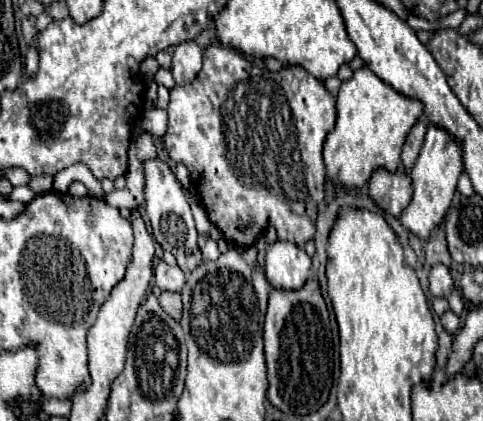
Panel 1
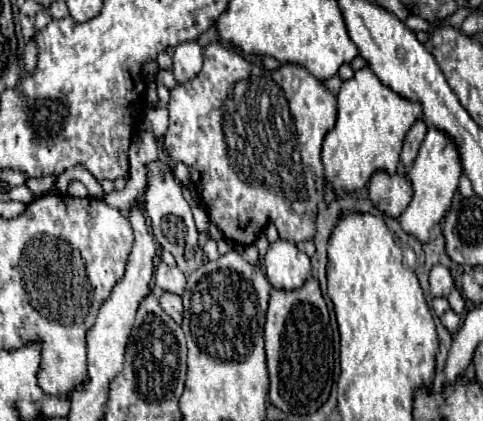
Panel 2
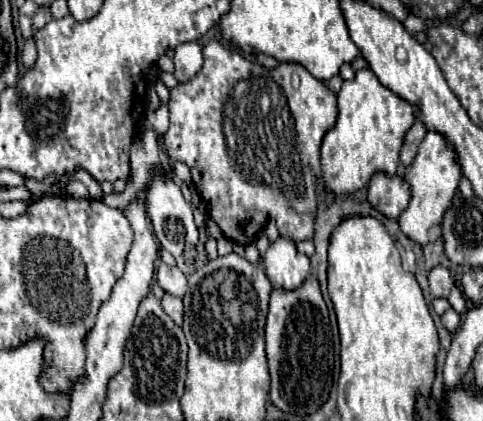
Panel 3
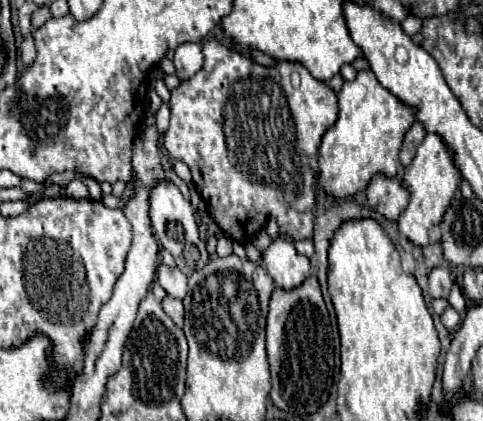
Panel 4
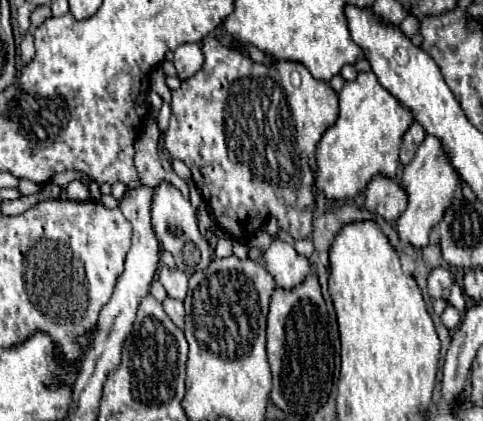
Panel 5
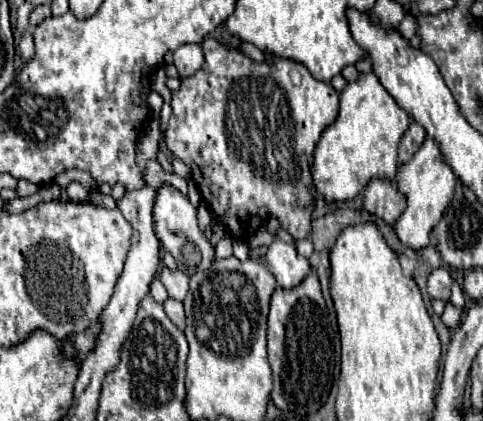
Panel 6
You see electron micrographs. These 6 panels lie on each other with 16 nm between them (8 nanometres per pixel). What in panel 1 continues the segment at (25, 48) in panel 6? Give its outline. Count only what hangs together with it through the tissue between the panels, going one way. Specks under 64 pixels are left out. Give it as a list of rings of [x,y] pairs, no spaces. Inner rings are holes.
[[[28,46],[28,52],[26,52],[26,74],[30,78],[36,76],[36,68],[38,68],[38,52],[34,50],[34,46]]]

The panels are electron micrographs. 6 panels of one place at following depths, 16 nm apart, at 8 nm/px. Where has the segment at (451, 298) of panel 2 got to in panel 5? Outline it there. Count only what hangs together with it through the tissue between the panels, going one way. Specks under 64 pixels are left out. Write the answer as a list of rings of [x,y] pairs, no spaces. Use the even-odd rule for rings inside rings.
[[[454,283],[451,287],[451,293],[448,298],[448,302],[461,312],[465,310],[463,290],[457,283]]]

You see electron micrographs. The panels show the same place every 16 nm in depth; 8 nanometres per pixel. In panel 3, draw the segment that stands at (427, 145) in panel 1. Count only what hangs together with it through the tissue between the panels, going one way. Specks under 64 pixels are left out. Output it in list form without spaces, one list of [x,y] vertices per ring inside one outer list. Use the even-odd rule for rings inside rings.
[[[430,130],[418,148],[418,156],[414,158],[412,166],[406,168],[406,174],[404,174],[406,182],[412,188],[410,204],[398,218],[400,228],[406,236],[414,238],[418,244],[428,244],[428,232],[432,226],[442,222],[444,212],[452,204],[452,196],[458,188],[460,176],[462,176],[462,170],[460,170],[458,160],[456,160],[456,150],[440,132]]]

